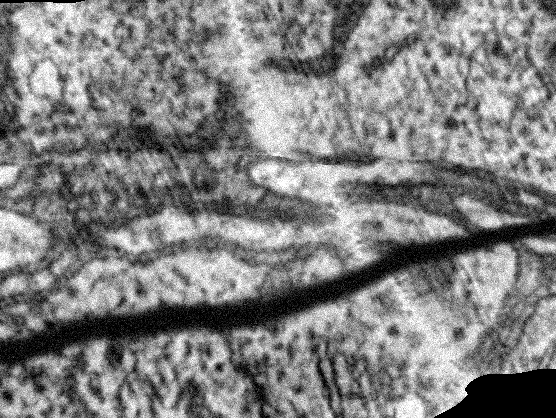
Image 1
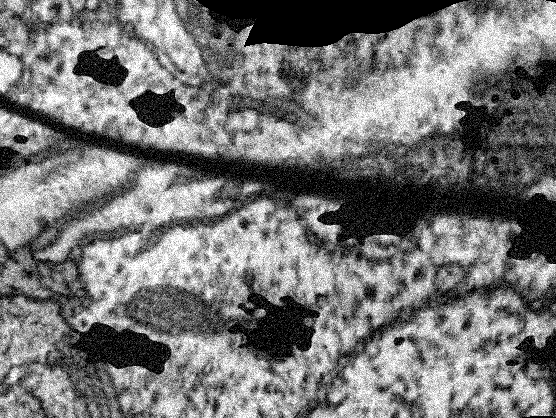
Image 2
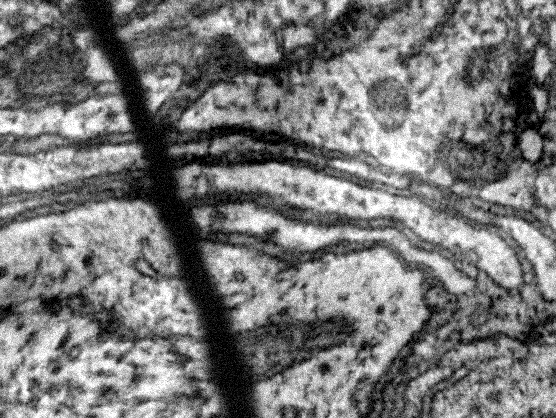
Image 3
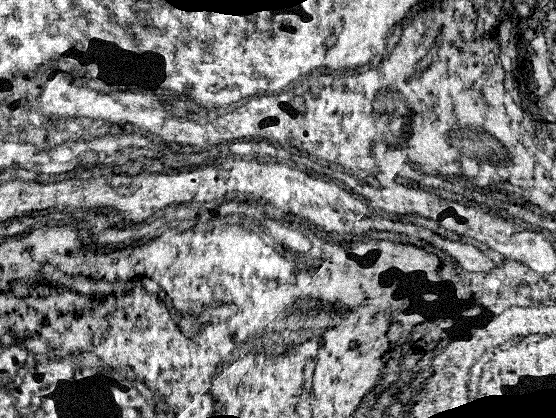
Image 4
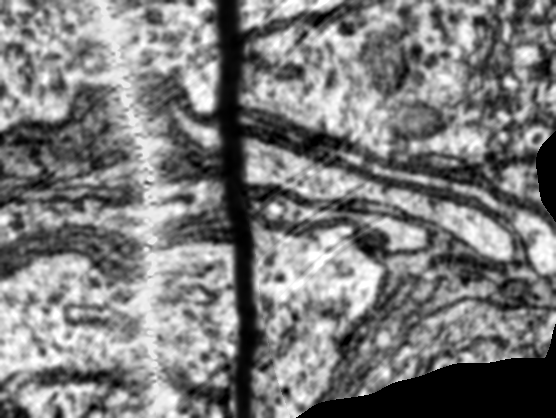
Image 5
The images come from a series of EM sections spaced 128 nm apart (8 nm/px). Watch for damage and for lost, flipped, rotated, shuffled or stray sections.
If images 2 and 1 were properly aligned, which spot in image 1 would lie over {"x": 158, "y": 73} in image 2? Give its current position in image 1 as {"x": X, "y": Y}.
{"x": 393, "y": 69}

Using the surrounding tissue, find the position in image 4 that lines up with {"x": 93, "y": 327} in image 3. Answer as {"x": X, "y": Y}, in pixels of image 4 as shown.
{"x": 57, "y": 344}

